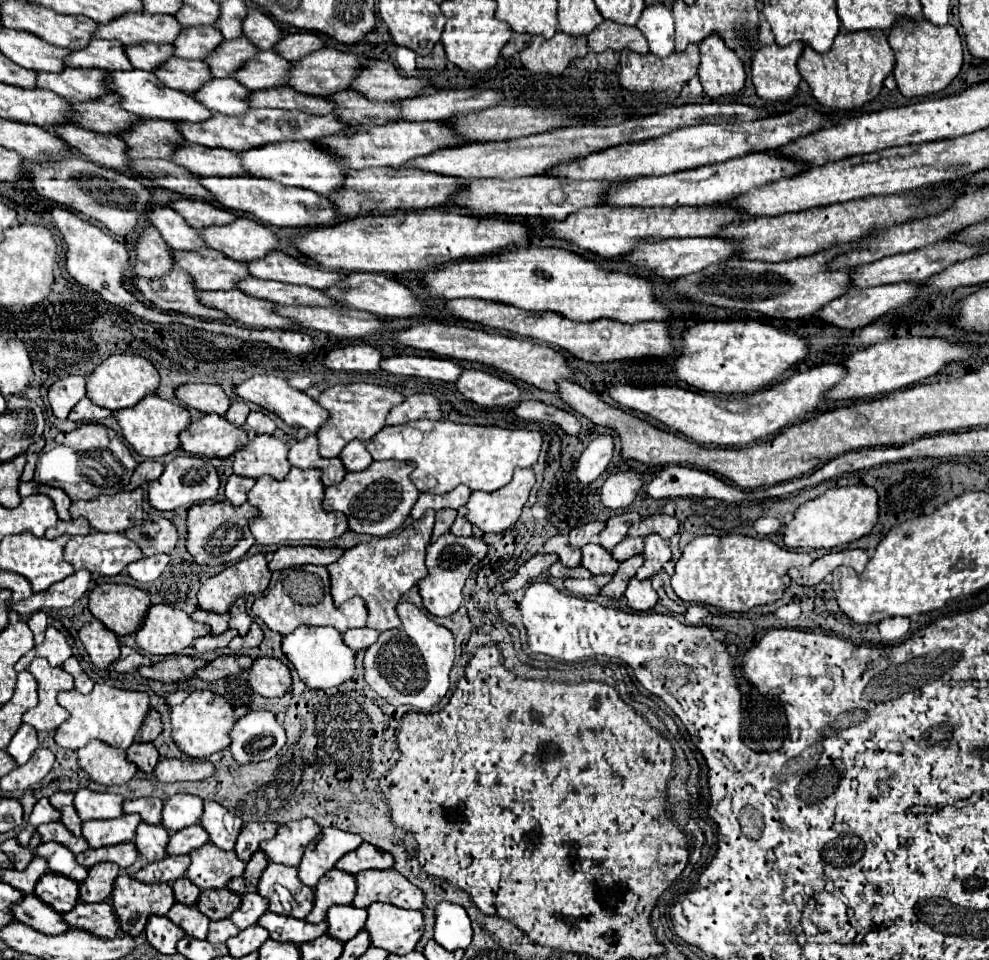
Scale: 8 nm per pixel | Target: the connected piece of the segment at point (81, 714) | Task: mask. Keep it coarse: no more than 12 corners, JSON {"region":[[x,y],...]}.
{"region":[[95,684],[59,692],[69,718],[57,746],[91,740],[127,750],[163,730],[145,692]]}

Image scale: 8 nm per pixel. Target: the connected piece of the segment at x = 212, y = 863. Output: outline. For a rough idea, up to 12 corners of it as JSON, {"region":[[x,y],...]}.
{"region":[[211,842],[193,850],[185,876],[199,890],[225,888],[245,862]]}

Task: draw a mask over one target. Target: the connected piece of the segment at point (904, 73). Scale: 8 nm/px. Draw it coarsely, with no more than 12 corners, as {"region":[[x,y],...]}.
{"region":[[953,26],[889,32],[905,98],[945,90],[961,72]]}

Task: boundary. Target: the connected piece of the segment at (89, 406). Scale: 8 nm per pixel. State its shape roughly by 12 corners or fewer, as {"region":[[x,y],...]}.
{"region":[[83,398],[71,410],[73,422],[99,422],[111,410]]}

